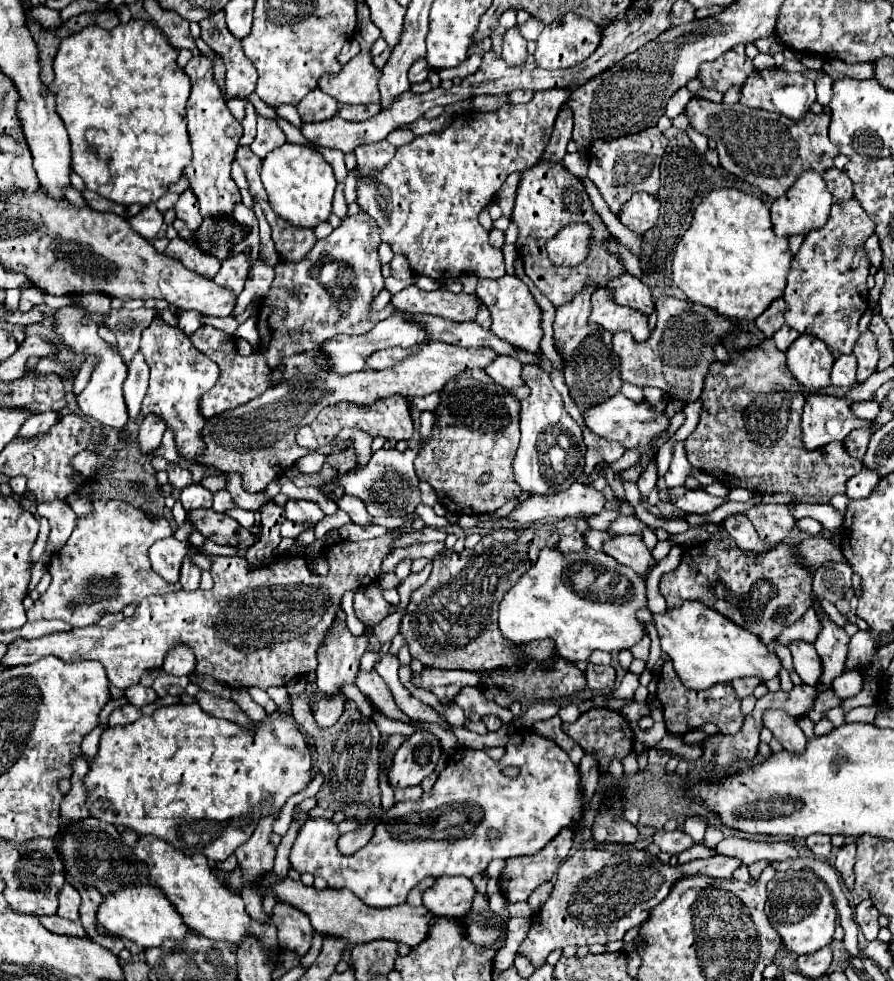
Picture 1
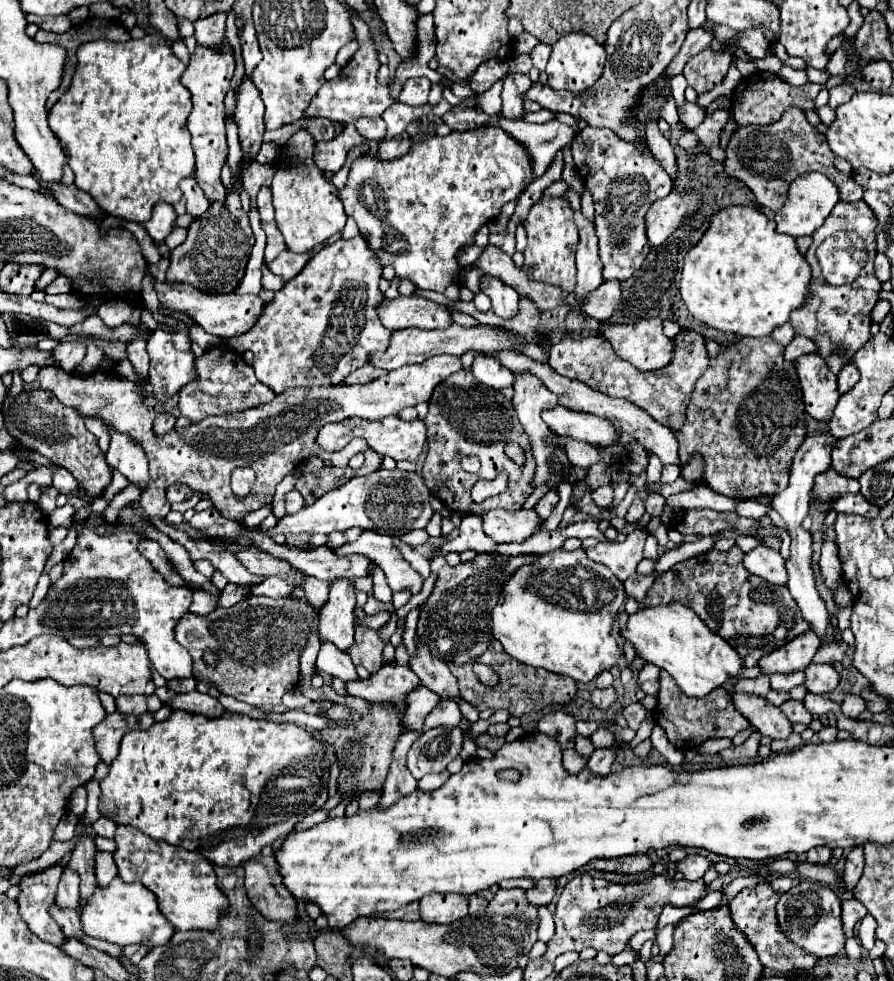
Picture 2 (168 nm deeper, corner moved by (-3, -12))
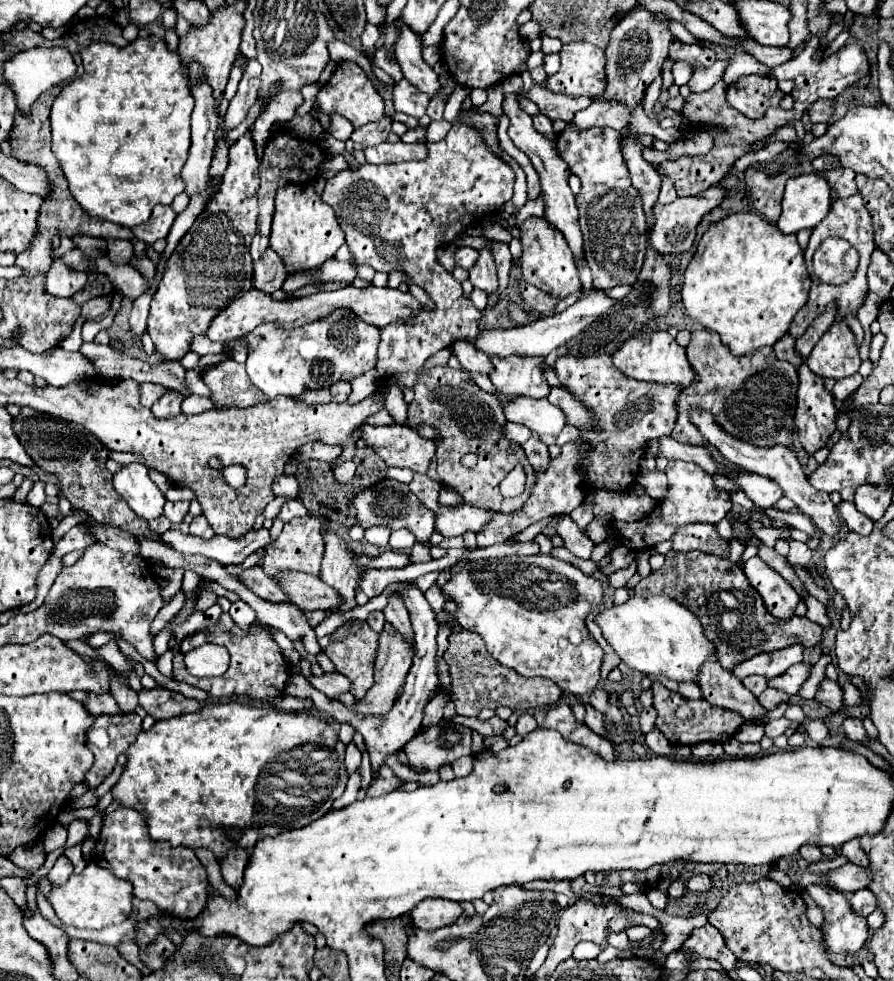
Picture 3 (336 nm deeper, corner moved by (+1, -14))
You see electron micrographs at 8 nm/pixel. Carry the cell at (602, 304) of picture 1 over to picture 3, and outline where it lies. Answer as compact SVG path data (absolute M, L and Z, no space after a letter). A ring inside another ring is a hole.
M667 330L629 336L629 340L625 340L613 354L613 364L623 374L637 380L653 380L659 384L679 384L679 386L689 386L693 380L693 370L689 368L685 348L681 348L675 342L675 338L669 336Z

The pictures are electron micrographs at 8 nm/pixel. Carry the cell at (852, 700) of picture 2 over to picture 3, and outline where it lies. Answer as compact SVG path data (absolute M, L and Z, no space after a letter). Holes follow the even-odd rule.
M845 718L843 730L845 730L847 738L853 740L853 742L863 742L863 740L867 740L867 732L865 732L861 720L857 720L857 718Z

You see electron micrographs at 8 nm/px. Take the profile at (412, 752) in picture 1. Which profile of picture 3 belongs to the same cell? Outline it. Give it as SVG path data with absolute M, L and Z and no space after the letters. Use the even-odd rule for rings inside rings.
M447 722L425 726L409 744L405 744L403 752L407 754L411 770L437 772L441 766L471 754L471 728Z

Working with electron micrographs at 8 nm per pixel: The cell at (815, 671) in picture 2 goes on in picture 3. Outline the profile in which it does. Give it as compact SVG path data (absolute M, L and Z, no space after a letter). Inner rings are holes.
M825 678L821 684L819 684L819 690L815 694L815 700L829 706L833 712L841 710L845 704L843 704L843 690L839 688L837 682Z

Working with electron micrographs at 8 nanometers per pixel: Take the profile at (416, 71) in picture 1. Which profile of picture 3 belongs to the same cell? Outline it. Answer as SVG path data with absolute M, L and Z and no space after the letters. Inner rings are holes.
M403 78L393 86L393 104L395 104L397 112L405 112L409 116L421 118L427 110L429 96L425 96L425 92L417 90L413 84L409 84Z

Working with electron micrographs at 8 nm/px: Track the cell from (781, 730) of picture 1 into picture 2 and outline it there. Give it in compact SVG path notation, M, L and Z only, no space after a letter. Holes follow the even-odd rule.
M731 692L731 702L735 710L739 710L751 722L751 726L755 726L763 736L775 740L775 738L787 738L793 732L787 716L761 696Z

